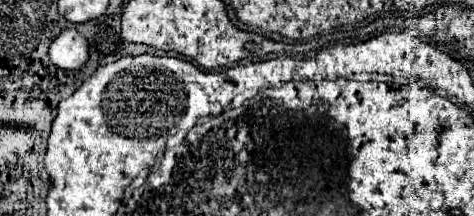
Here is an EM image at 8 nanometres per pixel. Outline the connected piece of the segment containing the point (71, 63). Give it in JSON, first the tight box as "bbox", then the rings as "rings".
{"bbox":[48,28,90,70],"rings":[[[68,28],[50,44],[48,54],[50,62],[62,70],[82,70],[88,62],[90,48],[80,32]]]}

